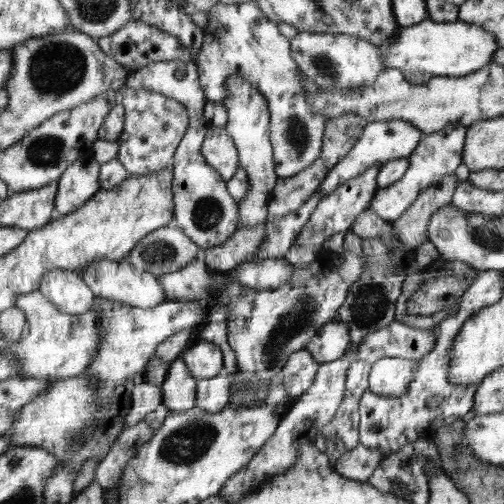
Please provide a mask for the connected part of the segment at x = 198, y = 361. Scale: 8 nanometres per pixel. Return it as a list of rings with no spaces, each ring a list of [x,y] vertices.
[[[206,341],[193,342],[180,358],[197,381],[218,377],[225,368],[221,348]]]

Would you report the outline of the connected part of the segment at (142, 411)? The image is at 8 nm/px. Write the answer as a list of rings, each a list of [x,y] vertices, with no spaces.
[[[146,372],[134,376],[133,383],[131,408],[124,421],[126,426],[135,426],[150,412],[154,412],[163,405],[161,387],[150,385],[146,379]]]

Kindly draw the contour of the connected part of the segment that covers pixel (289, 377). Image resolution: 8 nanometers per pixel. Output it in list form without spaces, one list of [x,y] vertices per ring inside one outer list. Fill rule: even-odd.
[[[306,348],[289,356],[289,361],[281,373],[284,375],[284,390],[291,405],[313,387],[320,368],[318,360]]]

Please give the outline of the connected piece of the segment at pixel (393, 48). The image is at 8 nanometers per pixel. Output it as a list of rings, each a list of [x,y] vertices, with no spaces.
[[[427,18],[422,23],[401,27],[401,32],[388,47],[378,48],[385,68],[397,68],[402,72],[422,70],[433,77],[461,77],[488,66],[492,54],[500,47],[497,38],[481,25],[461,21],[438,23]]]

